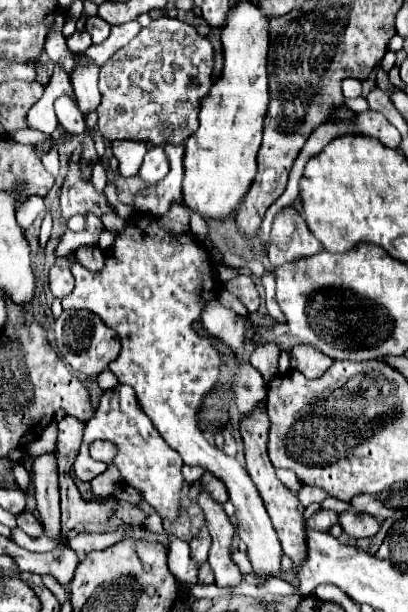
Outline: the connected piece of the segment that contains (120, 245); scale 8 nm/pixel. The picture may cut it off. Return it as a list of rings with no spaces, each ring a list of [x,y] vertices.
[[[172,203],[170,211],[162,217],[154,217],[146,213],[140,213],[140,219],[132,217],[126,223],[124,231],[116,235],[116,243],[112,245],[110,253],[106,255],[106,263],[102,271],[92,273],[86,267],[82,267],[78,259],[74,257],[74,261],[70,263],[70,271],[76,279],[76,287],[68,297],[62,299],[62,307],[64,309],[82,309],[82,307],[90,309],[98,317],[102,317],[102,321],[108,327],[114,327],[118,331],[122,339],[122,351],[118,359],[110,363],[108,369],[118,377],[120,383],[130,385],[136,391],[138,403],[142,405],[144,413],[152,419],[154,427],[164,437],[164,441],[182,455],[186,465],[200,465],[226,485],[228,497],[232,505],[236,507],[236,521],[238,521],[236,531],[240,539],[248,545],[248,557],[252,561],[256,575],[268,581],[270,577],[278,575],[282,549],[280,549],[276,531],[272,527],[272,521],[266,513],[264,501],[258,495],[258,489],[254,487],[248,471],[240,465],[240,461],[236,457],[226,455],[216,445],[210,445],[198,427],[200,405],[204,397],[216,387],[218,371],[220,371],[218,351],[212,347],[212,343],[206,337],[198,337],[192,327],[196,321],[200,321],[200,315],[206,305],[206,293],[214,289],[212,285],[206,287],[204,269],[210,269],[210,255],[206,247],[198,245],[192,237],[190,213],[180,203]]]

